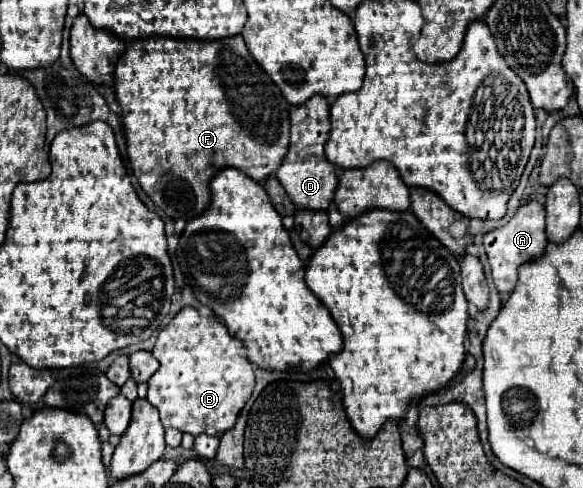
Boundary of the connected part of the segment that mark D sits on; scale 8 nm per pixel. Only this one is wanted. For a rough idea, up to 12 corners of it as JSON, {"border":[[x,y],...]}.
{"border":[[329,102],[291,108],[277,178],[297,208],[333,202],[339,172],[323,156]]}

